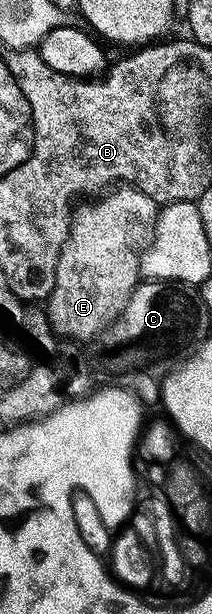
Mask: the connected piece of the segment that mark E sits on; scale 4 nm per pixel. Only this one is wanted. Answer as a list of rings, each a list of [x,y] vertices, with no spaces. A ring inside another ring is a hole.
[[[128,184],[118,185],[92,200],[82,201],[74,209],[73,222],[69,225],[69,235],[55,272],[55,288],[47,299],[49,322],[62,339],[101,336],[117,321],[131,300],[133,289],[142,281],[141,258],[153,239],[158,213],[158,202],[151,200],[151,196],[139,187]]]

